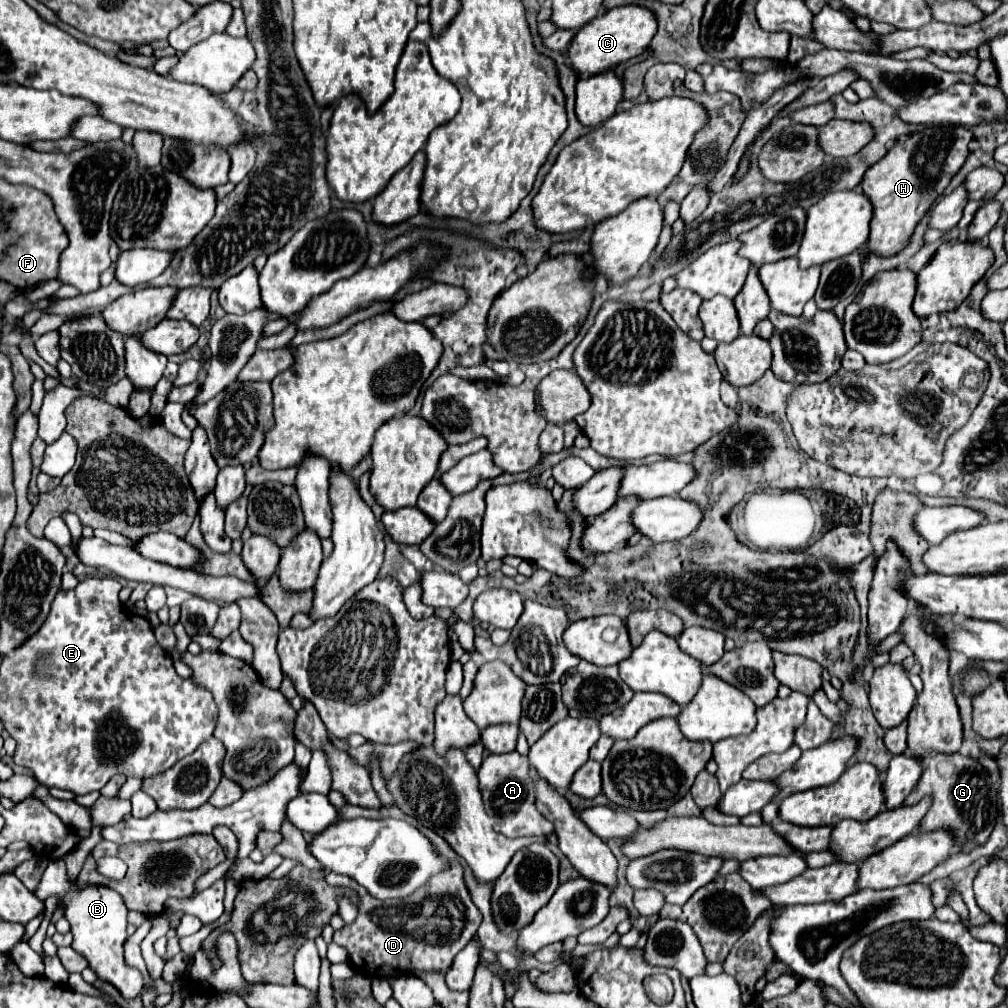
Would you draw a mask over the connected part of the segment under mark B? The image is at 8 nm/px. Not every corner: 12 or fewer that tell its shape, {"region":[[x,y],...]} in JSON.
{"region":[[62,858],[34,894],[60,896],[72,948],[122,998],[144,992],[124,960],[126,914],[104,886],[78,890]]}

